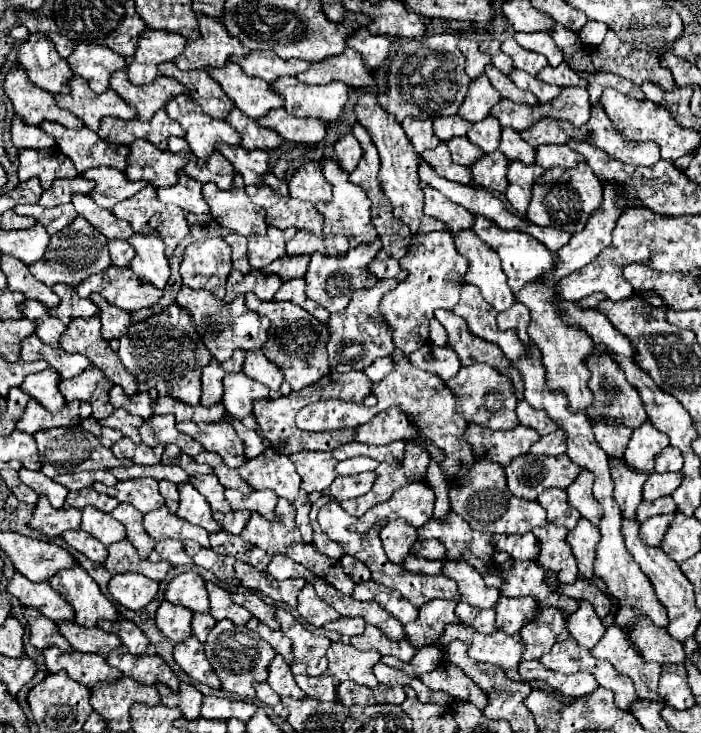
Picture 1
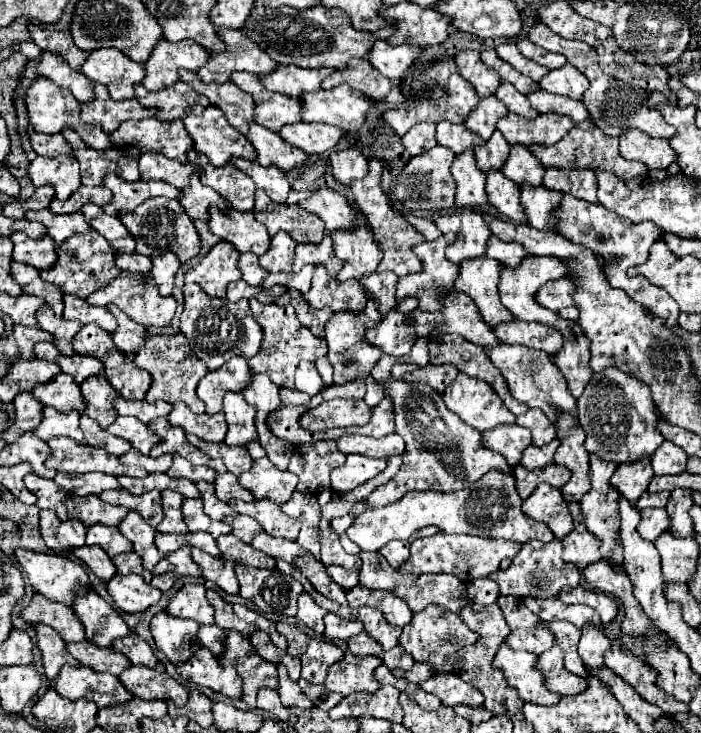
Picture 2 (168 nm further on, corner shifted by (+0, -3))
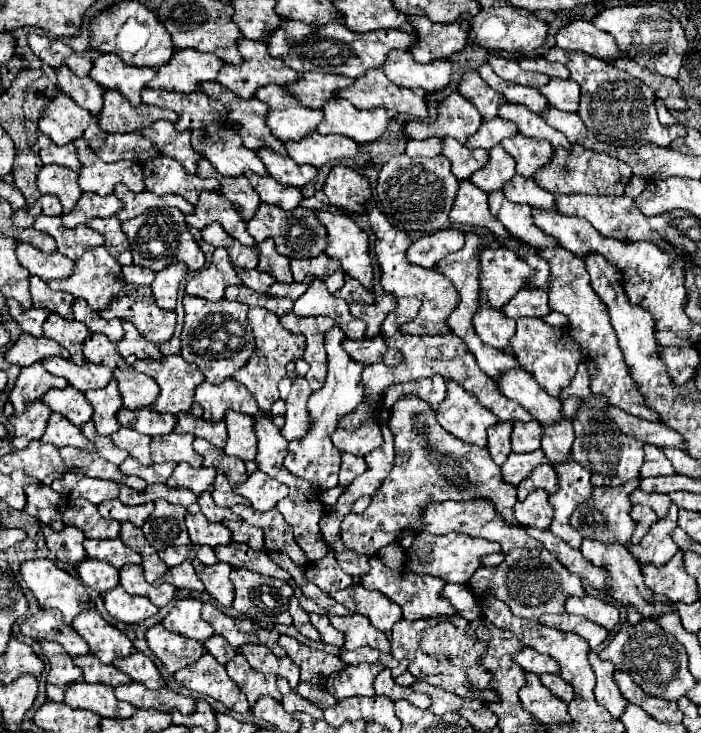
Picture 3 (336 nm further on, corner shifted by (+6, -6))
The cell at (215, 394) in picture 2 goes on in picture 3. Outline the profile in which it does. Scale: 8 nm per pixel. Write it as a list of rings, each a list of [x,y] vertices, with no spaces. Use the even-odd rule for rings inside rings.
[[[233,378],[225,380],[221,386],[209,386],[209,382],[201,382],[201,386],[197,386],[195,390],[195,402],[201,404],[201,408],[205,410],[203,418],[209,422],[223,420],[229,410],[255,418],[261,416],[255,398]]]

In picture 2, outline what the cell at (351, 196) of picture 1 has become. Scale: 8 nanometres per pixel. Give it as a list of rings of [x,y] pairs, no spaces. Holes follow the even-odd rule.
[[[361,215],[357,223],[359,227],[351,231],[339,229],[329,233],[333,239],[335,255],[339,259],[345,259],[343,269],[337,275],[339,281],[347,281],[351,277],[361,279],[363,275],[375,271],[381,261],[381,249],[379,249],[379,243],[375,243],[375,237],[373,237],[373,231],[369,229],[367,219]]]

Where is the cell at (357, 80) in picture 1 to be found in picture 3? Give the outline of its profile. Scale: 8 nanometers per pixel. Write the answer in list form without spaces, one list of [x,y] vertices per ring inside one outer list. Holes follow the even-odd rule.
[[[369,70],[369,74],[361,76],[355,80],[353,86],[341,90],[339,94],[341,98],[349,100],[355,108],[359,110],[371,110],[371,108],[387,108],[391,112],[399,112],[399,114],[411,114],[413,118],[427,118],[427,100],[425,96],[419,96],[417,92],[409,90],[409,88],[401,88],[395,86],[383,70]]]

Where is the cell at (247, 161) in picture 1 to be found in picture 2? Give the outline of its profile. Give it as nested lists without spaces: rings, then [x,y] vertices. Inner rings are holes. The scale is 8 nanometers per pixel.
[[[231,157],[231,163],[237,169],[241,169],[245,175],[249,175],[253,183],[257,185],[257,189],[263,189],[275,203],[285,203],[291,187],[283,171],[279,171],[277,167],[263,167],[243,157]]]

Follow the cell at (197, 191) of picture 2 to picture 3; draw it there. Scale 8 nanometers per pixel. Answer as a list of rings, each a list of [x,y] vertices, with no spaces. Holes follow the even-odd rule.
[[[201,194],[201,202],[195,204],[195,214],[185,216],[185,222],[197,230],[219,222],[227,230],[227,234],[239,240],[243,246],[255,246],[255,240],[253,236],[249,236],[245,222],[239,214],[235,214],[235,206],[223,194]]]

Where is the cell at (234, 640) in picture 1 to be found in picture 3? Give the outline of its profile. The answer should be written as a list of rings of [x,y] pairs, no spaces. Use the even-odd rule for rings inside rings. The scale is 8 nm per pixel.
[[[237,654],[231,662],[225,664],[227,674],[237,682],[241,692],[247,696],[249,704],[253,706],[261,696],[273,696],[275,700],[281,700],[281,694],[277,690],[277,676],[273,674],[257,674],[249,662],[241,654]]]

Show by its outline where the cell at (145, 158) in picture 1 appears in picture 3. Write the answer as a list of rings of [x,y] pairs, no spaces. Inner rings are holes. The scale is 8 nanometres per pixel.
[[[157,156],[143,164],[143,178],[149,192],[159,196],[163,194],[179,194],[187,202],[197,204],[201,192],[217,192],[217,178],[199,178],[189,176],[185,168],[171,156]]]

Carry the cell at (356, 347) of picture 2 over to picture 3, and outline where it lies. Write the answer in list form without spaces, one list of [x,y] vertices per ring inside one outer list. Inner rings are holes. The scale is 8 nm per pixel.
[[[335,326],[335,330],[329,330],[329,334],[325,334],[329,374],[327,374],[325,386],[321,390],[313,392],[311,398],[309,398],[311,426],[309,426],[307,434],[301,440],[289,442],[287,456],[285,456],[285,468],[291,474],[307,480],[317,494],[323,494],[325,490],[339,484],[337,482],[337,472],[339,472],[341,452],[337,452],[335,446],[331,444],[331,432],[337,428],[341,416],[353,412],[363,402],[363,384],[361,384],[363,366],[359,362],[353,362],[345,354],[345,350],[341,348],[343,340],[345,340],[345,334],[341,334],[341,328],[337,328],[337,326]]]

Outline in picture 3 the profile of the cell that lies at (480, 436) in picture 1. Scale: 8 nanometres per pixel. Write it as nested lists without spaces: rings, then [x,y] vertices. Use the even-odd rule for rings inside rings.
[[[497,422],[487,430],[487,438],[489,438],[487,450],[491,452],[493,462],[499,466],[501,462],[505,462],[505,458],[511,452],[511,446],[509,446],[511,430],[513,430],[513,422]]]

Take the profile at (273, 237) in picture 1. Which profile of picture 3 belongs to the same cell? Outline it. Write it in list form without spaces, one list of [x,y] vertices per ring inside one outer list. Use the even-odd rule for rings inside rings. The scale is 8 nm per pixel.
[[[271,238],[265,240],[265,242],[261,242],[261,244],[257,244],[257,250],[259,250],[257,270],[275,276],[277,282],[285,282],[285,284],[291,284],[293,282],[291,268],[289,268],[289,258],[277,254],[275,242]]]

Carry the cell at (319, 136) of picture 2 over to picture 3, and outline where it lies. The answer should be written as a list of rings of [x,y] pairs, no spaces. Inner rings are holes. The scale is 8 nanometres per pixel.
[[[319,132],[309,134],[309,138],[303,138],[301,142],[285,142],[285,146],[297,164],[313,164],[317,168],[341,158],[355,158],[359,152],[359,144],[351,138],[339,134],[323,136]]]

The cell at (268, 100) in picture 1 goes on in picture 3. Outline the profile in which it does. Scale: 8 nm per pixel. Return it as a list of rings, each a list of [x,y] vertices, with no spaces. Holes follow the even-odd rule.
[[[265,86],[257,92],[257,98],[269,104],[267,126],[281,140],[301,140],[323,122],[321,110],[303,106],[285,86]]]

